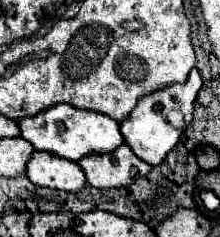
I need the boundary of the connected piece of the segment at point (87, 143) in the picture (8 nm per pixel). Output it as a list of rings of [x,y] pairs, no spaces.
[[[66,103],[54,105],[34,117],[26,117],[26,119],[18,121],[18,125],[20,125],[22,137],[26,141],[30,141],[36,151],[48,151],[48,153],[54,153],[68,161],[80,161],[86,155],[112,153],[114,149],[118,149],[124,143],[118,121],[110,119],[104,113],[74,109]]]

